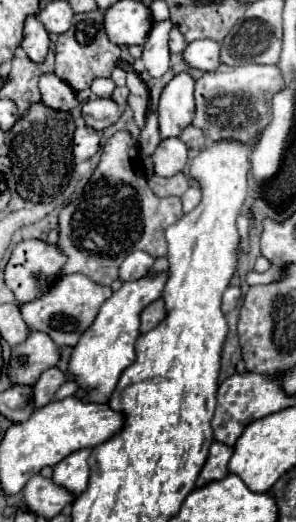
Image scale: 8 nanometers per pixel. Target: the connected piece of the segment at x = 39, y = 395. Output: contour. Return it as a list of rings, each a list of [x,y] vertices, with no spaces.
[[[52,367],[52,369],[44,371],[44,373],[40,375],[40,379],[36,381],[36,385],[34,385],[34,397],[32,397],[34,407],[44,407],[44,405],[48,405],[48,403],[54,399],[56,391],[60,389],[60,385],[66,383],[66,379],[68,379],[66,373],[60,371],[58,367]]]

